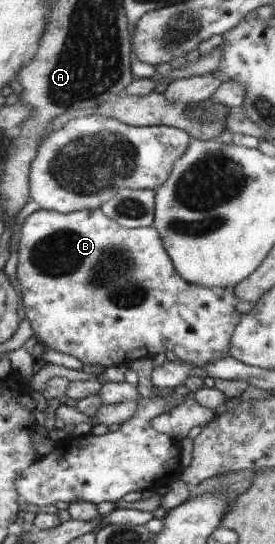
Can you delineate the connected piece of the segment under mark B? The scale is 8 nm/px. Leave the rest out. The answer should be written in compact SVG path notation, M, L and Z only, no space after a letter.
M40 209L26 217L18 244L17 279L22 290L21 298L23 298L26 318L30 321L31 328L38 336L41 346L70 354L70 356L76 356L84 365L90 365L94 368L98 366L106 368L123 363L129 364L141 358L153 358L160 352L174 352L176 359L189 362L193 364L195 369L199 369L200 367L203 368L206 363L224 358L229 354L231 334L235 331L239 318L244 315L238 313L234 308L239 302L234 296L234 287L206 287L186 282L176 272L170 256L164 250L162 239L153 225L128 229L120 226L115 220L108 218L100 209L78 210L68 214Z

